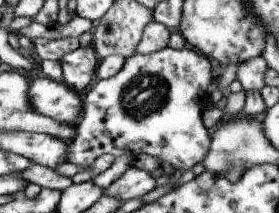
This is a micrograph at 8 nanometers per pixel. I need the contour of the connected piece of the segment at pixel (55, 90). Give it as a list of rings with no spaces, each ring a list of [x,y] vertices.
[[[36,78],[27,89],[32,109],[58,123],[71,125],[82,112],[82,95],[50,78]]]

